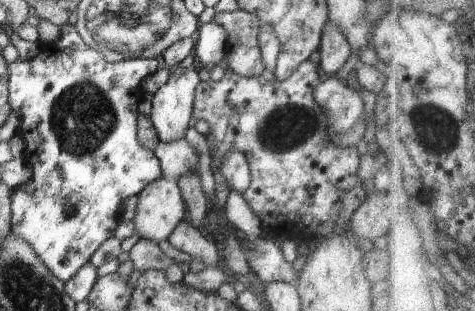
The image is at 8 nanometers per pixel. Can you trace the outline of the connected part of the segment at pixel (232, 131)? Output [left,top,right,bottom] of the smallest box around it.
[193,23,369,238]

